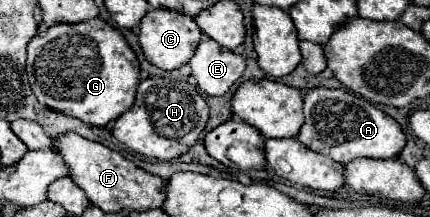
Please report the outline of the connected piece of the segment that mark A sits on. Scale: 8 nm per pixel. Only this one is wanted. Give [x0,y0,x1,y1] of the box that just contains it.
[298,89,406,165]

